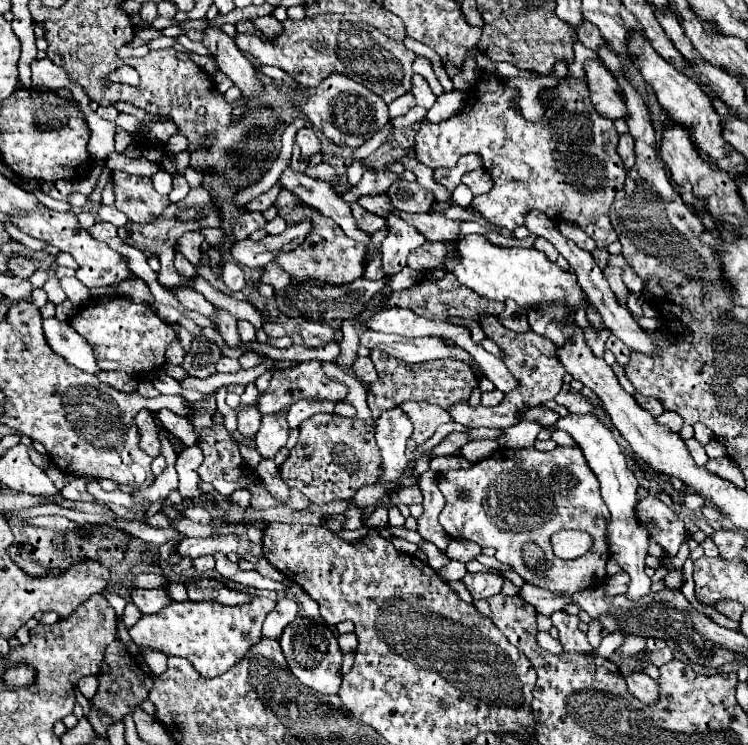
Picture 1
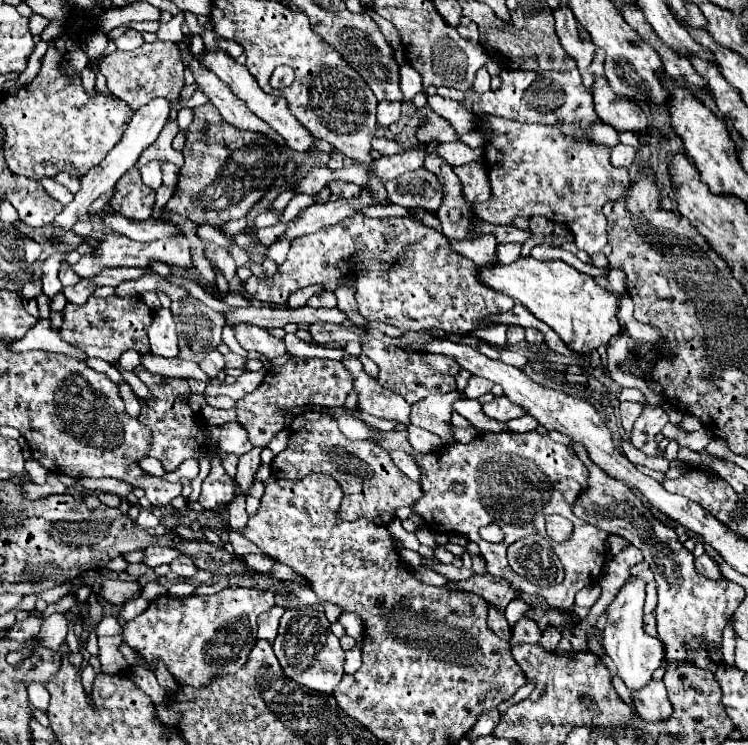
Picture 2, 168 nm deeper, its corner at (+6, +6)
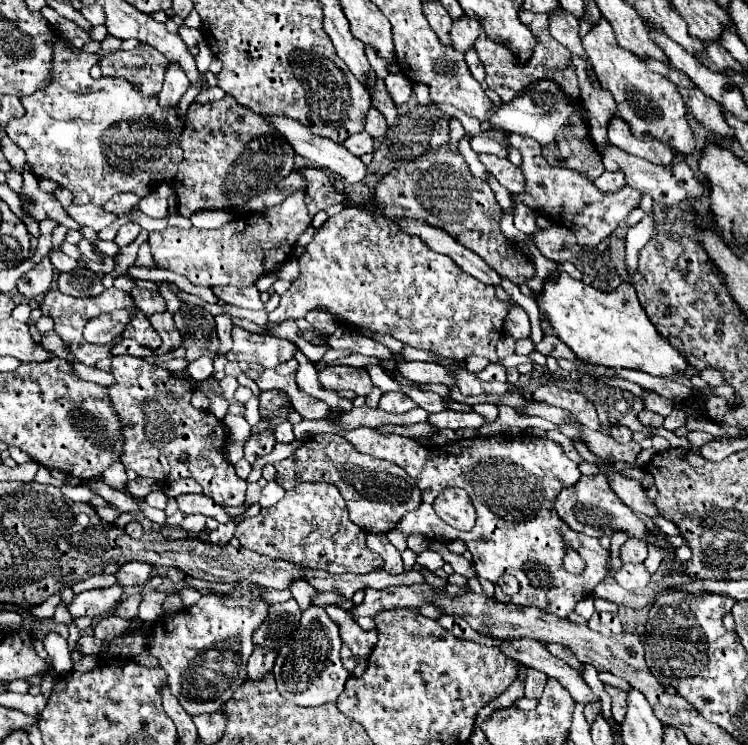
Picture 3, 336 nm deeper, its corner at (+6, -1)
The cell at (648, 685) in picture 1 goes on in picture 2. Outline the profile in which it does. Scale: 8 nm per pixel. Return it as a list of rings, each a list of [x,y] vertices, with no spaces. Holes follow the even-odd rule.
[[[651,679],[649,685],[641,689],[641,693],[633,693],[633,699],[637,713],[649,723],[661,723],[673,713],[673,705],[667,697],[663,681]]]

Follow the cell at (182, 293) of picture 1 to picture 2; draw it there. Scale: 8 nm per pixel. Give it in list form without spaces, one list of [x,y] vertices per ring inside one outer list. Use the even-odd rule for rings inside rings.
[[[285,305],[273,307],[247,307],[247,309],[229,309],[225,313],[225,321],[229,325],[237,323],[253,323],[261,327],[285,327],[287,323],[313,323],[313,321],[331,321],[331,323],[343,323],[345,315],[333,307],[333,309],[313,309],[313,307],[299,307],[299,309],[287,309]]]

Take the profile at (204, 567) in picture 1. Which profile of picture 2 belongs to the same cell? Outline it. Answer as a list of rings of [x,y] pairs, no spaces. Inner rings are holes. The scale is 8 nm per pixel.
[[[185,555],[177,557],[169,567],[171,567],[171,571],[175,571],[175,573],[179,573],[179,575],[183,575],[183,577],[191,577],[191,575],[197,573],[197,567],[195,567],[193,561],[189,561],[189,557],[185,557]]]

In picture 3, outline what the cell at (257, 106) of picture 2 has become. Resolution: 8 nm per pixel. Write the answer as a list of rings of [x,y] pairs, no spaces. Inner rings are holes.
[[[263,116],[267,124],[271,124],[295,150],[295,154],[311,160],[319,168],[327,168],[333,174],[339,174],[347,182],[361,182],[365,178],[365,164],[351,154],[345,146],[335,144],[329,138],[321,138],[309,132],[297,120],[289,120],[285,116]]]

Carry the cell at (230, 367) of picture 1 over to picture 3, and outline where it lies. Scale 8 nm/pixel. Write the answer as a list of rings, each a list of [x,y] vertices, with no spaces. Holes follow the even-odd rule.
[[[199,358],[187,366],[187,372],[195,380],[207,380],[213,374],[213,358]]]

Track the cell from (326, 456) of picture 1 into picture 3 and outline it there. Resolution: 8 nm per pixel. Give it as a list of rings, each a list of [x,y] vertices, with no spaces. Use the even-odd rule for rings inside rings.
[[[337,434],[311,436],[289,458],[275,462],[273,466],[277,470],[275,482],[285,490],[291,490],[301,482],[323,480],[335,484],[347,502],[349,518],[365,532],[387,534],[407,512],[421,506],[421,492],[417,492],[417,486],[403,468],[397,468],[395,464],[385,460],[377,460],[373,456],[359,454],[347,440]]]

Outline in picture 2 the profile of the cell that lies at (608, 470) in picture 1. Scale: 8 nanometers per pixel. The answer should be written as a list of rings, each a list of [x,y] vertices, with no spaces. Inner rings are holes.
[[[635,579],[627,583],[609,607],[609,617],[605,625],[603,649],[615,661],[617,675],[623,679],[629,691],[639,691],[651,681],[651,673],[663,665],[663,645],[657,637],[649,637],[643,631],[643,603],[645,603],[645,583]]]

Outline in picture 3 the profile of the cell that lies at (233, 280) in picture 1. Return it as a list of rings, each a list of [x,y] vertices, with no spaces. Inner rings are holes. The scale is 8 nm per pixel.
[[[295,192],[281,204],[277,204],[273,208],[265,208],[263,212],[257,212],[257,214],[237,218],[219,230],[199,230],[199,228],[183,230],[177,226],[169,226],[163,232],[151,232],[149,246],[151,246],[153,262],[157,268],[177,272],[177,274],[185,276],[191,284],[197,284],[197,286],[209,286],[209,288],[213,288],[213,286],[251,286],[257,282],[257,278],[261,274],[275,272],[289,258],[291,250],[297,244],[299,234],[303,234],[305,228],[311,224],[303,198],[305,198],[303,192]]]

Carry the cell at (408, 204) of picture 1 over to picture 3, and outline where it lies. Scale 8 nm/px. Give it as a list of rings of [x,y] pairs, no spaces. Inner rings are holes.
[[[451,118],[449,146],[443,146],[437,152],[429,150],[429,154],[419,156],[413,162],[403,164],[391,174],[387,174],[375,186],[373,200],[381,204],[385,214],[395,220],[419,218],[419,220],[425,220],[427,224],[447,230],[461,246],[481,256],[497,274],[507,276],[515,284],[523,284],[527,278],[535,276],[535,268],[531,260],[525,254],[521,254],[519,246],[513,248],[513,244],[501,234],[499,230],[501,208],[495,200],[493,190],[489,188],[487,182],[471,174],[467,162],[457,152],[457,142],[463,134],[465,130],[461,122],[457,118]]]

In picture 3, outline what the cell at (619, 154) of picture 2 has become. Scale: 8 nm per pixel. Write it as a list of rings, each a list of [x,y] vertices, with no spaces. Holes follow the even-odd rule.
[[[603,172],[599,178],[595,178],[595,184],[601,188],[601,192],[615,192],[625,186],[625,176],[621,176],[621,172]]]

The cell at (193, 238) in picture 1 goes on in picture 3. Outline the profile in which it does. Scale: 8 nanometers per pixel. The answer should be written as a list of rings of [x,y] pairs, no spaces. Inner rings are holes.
[[[71,204],[67,212],[75,222],[79,222],[81,226],[91,226],[95,232],[101,232],[103,228],[111,226],[117,220],[115,214],[105,212],[101,206],[95,206],[95,204],[85,204],[85,206]]]

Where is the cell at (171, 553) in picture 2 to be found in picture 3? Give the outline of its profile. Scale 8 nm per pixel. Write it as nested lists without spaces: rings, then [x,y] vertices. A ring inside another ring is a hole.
[[[127,562],[119,568],[117,578],[121,586],[137,586],[137,584],[145,584],[149,582],[149,578],[153,576],[153,568],[151,564],[145,562]]]

